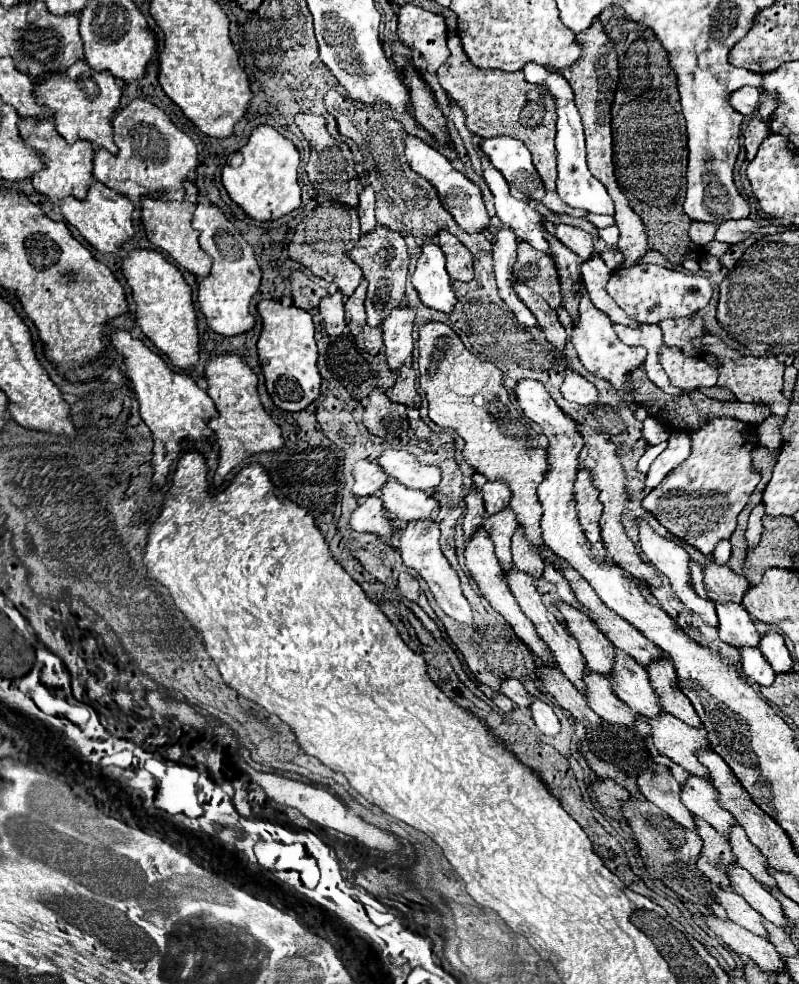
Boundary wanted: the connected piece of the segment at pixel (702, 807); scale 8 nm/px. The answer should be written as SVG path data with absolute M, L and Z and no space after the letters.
M691 774L681 786L681 802L693 816L703 818L721 834L727 834L729 828L735 826L733 816L717 804L717 792L705 778Z

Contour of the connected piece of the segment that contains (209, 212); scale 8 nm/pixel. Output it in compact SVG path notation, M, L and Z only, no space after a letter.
M197 204L193 228L199 230L199 246L213 258L209 276L199 278L199 306L207 318L209 328L221 336L249 332L255 326L249 304L261 284L261 268L253 256L253 248L215 204Z

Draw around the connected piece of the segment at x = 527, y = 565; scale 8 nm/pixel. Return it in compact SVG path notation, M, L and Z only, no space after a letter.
M519 528L513 534L513 544L511 544L511 552L513 552L513 564L527 572L533 578L539 578L545 570L545 560L539 556L539 550L529 544L529 540L525 538L525 532Z

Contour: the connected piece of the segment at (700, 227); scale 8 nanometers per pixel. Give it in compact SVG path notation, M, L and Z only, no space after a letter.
M691 222L689 228L689 238L699 244L699 246L707 246L711 240L715 240L715 224L705 224L705 222Z

